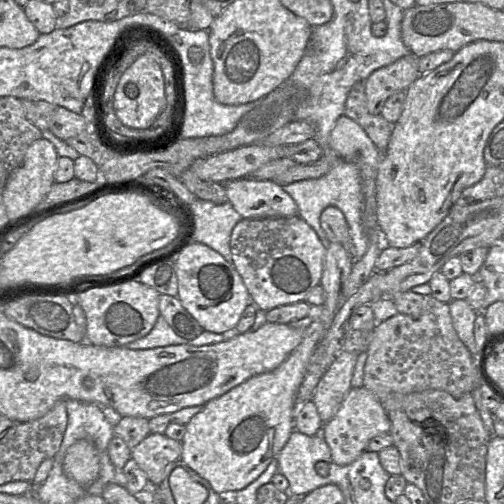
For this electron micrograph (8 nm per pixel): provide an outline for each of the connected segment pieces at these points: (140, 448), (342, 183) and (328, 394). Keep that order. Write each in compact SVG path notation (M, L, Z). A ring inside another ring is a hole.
M150 433L137 446L132 449L132 458L143 470L149 481L158 485L165 477L166 467L181 458L182 442L173 440L165 434Z
M338 159L336 165L324 176L317 179L297 181L291 184L280 185L291 196L298 207L298 215L315 231L323 244L328 244L327 237L320 225L322 211L329 207L337 207L345 216L352 239L351 256L355 260L360 259L368 249L368 239L365 234L361 206L363 194L361 189L360 169L355 162L347 162Z
M342 350L316 386L312 401L324 424L336 415L352 388L351 379L358 356L357 352Z

